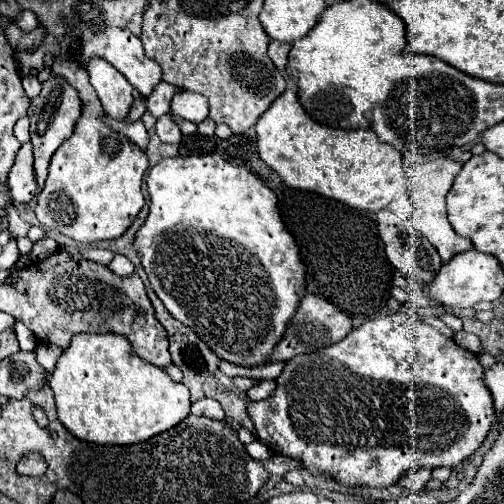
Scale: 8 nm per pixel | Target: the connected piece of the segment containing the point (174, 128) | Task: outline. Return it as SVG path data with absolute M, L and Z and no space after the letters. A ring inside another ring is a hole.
M168 114L157 119L155 131L164 143L178 144L182 140L182 133L178 125Z

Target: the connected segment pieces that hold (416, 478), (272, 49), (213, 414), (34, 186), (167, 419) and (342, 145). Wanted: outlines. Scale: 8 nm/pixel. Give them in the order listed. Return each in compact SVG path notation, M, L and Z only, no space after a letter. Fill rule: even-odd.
M416 470L416 472L406 472L402 478L402 484L410 490L410 492L420 492L424 488L424 484L430 480L430 470Z
M270 40L268 56L270 56L270 60L274 62L274 66L276 66L278 70L286 70L288 52L290 52L290 44L284 44L284 42L278 42L278 40Z
M202 398L202 400L194 402L192 404L192 414L194 416L208 416L208 418L214 418L214 420L224 420L222 406L212 398Z
M30 142L22 144L18 158L10 170L10 190L14 202L20 204L28 204L38 192L38 182L34 174L34 152Z
M76 334L50 374L60 422L84 442L124 446L144 442L190 414L190 392L164 370L140 360L122 334Z
M286 88L284 94L280 94L272 102L272 106L256 122L256 132L258 132L260 158L270 168L274 168L282 178L282 182L290 188L312 190L324 194L326 198L344 202L350 208L366 210L366 212L378 212L386 208L402 188L404 158L396 148L376 140L376 134L372 130L342 130L324 124L320 126L320 122L316 122L308 112L304 112L304 106L300 104L298 98L298 88Z

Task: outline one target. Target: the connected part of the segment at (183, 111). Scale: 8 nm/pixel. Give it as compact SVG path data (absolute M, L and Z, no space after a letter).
M178 92L172 98L172 112L184 120L200 124L208 116L208 102L200 94L192 92Z

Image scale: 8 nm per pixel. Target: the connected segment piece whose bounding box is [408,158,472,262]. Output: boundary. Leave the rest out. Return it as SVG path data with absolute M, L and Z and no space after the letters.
M440 158L440 160L426 162L426 164L420 164L420 166L412 168L410 170L410 178L408 178L408 200L410 200L410 206L412 206L410 222L412 222L416 232L420 232L424 238L430 240L430 244L438 250L442 262L448 262L452 256L472 248L472 242L468 238L458 236L452 230L452 226L448 224L448 218L446 218L444 198L446 198L448 190L452 188L460 168L462 166L458 162L454 162L450 158Z

